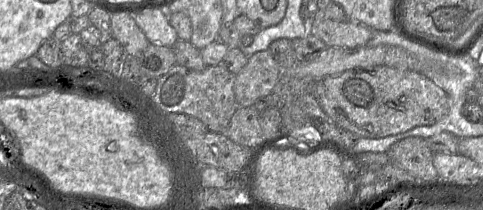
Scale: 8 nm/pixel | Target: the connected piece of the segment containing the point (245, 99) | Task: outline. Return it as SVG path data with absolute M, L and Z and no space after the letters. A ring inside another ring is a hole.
M269 49L254 53L235 75L234 92L238 105L254 105L259 98L273 91L282 75L283 69Z

